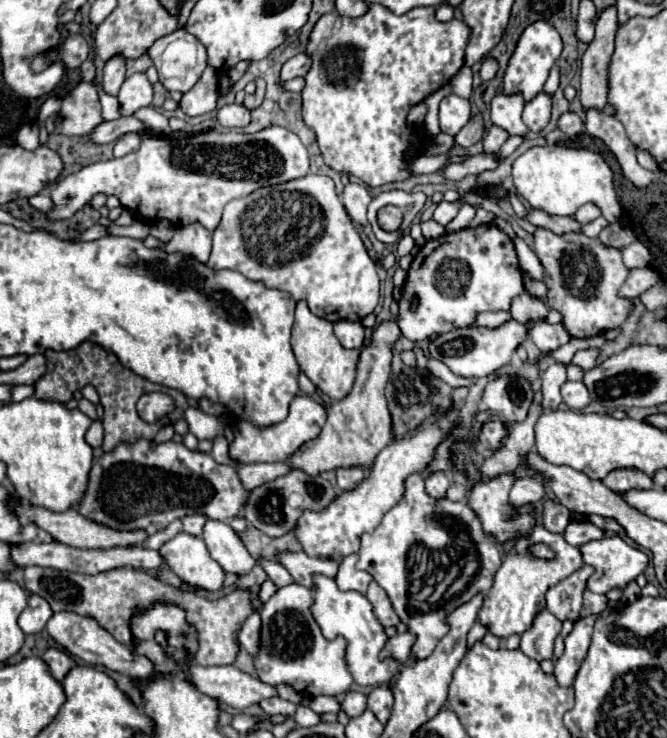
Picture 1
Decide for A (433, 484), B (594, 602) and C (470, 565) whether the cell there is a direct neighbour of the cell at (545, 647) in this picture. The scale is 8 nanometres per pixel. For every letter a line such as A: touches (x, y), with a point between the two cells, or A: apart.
A: apart
B: apart
C: apart

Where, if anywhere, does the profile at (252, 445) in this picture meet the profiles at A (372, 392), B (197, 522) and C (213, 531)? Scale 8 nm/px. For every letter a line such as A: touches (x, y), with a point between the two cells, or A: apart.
A: touches (310, 439)
B: apart
C: apart

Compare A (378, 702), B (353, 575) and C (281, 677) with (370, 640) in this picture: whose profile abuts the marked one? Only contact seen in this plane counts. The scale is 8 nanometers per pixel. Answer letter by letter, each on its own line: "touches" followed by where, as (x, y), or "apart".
A: touches (378, 685)
B: touches (347, 590)
C: touches (331, 639)

